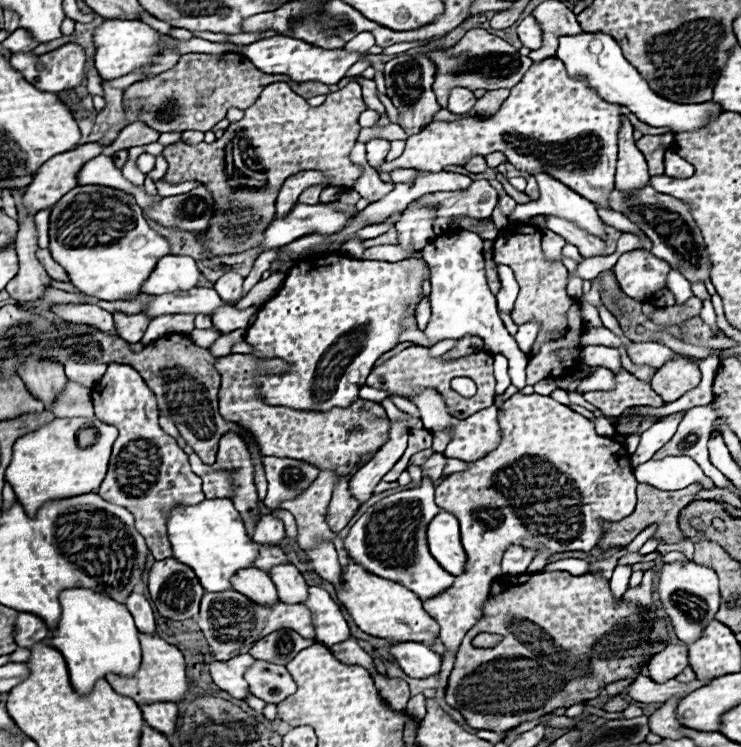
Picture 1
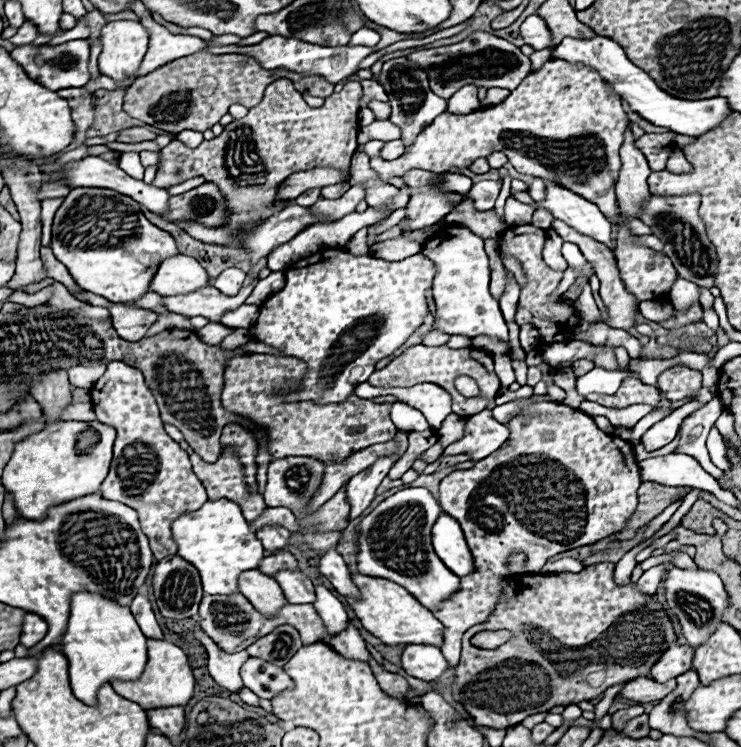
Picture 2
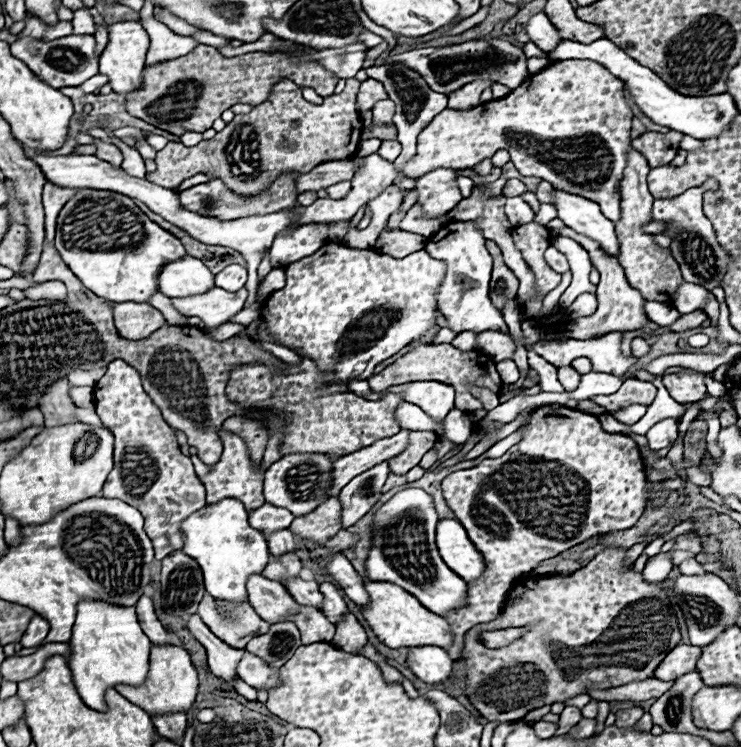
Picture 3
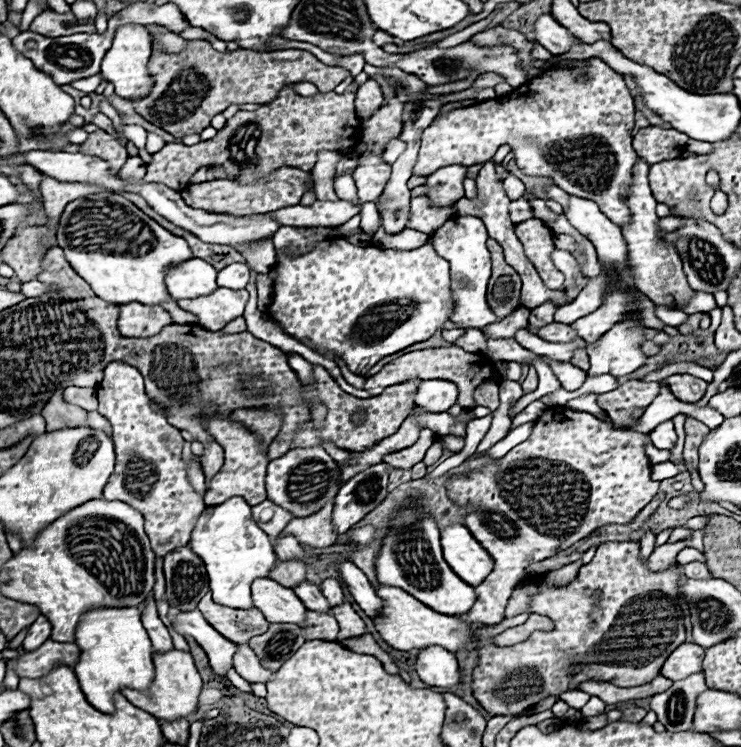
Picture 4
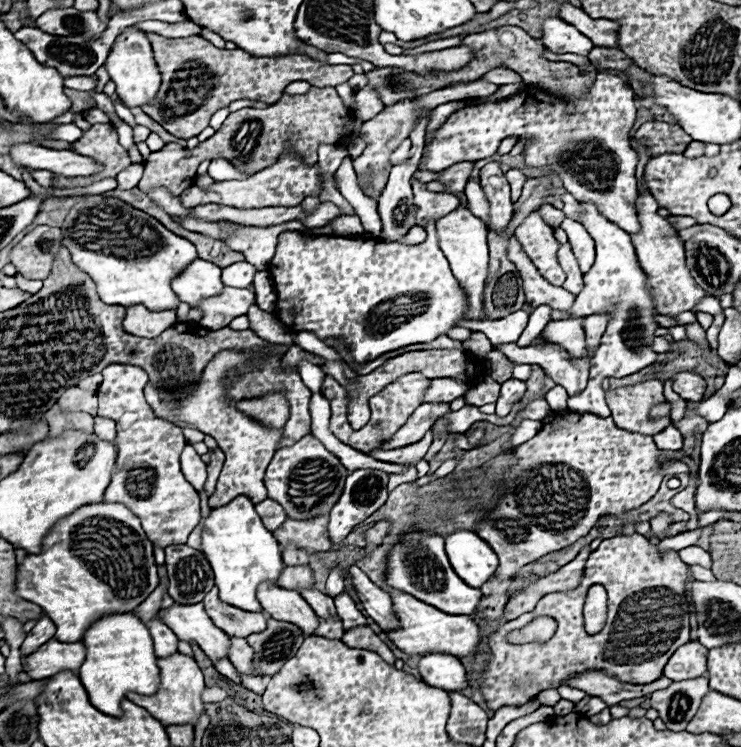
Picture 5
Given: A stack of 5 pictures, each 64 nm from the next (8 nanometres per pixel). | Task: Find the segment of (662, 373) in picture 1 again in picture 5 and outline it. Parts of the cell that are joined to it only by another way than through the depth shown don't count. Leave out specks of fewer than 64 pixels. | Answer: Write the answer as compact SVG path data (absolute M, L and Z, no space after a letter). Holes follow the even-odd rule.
M680 372L672 376L672 388L680 398L690 402L700 402L706 392L707 382L694 372Z

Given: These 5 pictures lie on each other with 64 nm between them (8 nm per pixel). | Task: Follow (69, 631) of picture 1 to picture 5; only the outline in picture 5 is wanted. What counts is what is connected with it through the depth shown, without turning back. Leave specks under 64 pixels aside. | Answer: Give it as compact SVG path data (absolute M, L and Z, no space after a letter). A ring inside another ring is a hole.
M116 612L100 616L98 622L92 622L82 636L86 646L86 660L78 670L80 682L88 692L90 702L108 716L120 716L120 700L128 692L154 694L160 684L160 670L156 666L156 654L148 628L134 612Z

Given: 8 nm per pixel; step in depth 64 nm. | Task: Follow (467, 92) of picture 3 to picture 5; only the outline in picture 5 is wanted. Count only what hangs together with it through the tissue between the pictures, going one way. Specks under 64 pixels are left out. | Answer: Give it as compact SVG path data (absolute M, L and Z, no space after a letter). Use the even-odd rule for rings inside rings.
M494 68L494 70L486 72L486 74L482 76L482 80L484 80L484 82L492 82L492 84L502 86L502 84L514 84L514 82L518 82L518 80L520 80L520 76L518 76L516 72L512 72L512 70Z

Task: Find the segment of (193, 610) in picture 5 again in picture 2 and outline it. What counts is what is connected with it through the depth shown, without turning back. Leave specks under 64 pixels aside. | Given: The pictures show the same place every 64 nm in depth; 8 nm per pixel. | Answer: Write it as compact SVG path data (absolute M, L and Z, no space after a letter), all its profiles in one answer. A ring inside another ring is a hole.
M196 628L196 638L208 650L208 672L214 678L214 682L218 686L238 694L244 688L242 678L240 678L240 668L250 656L244 650L238 654L222 654L218 650L218 646L214 646L214 642L210 642L210 638L200 628Z

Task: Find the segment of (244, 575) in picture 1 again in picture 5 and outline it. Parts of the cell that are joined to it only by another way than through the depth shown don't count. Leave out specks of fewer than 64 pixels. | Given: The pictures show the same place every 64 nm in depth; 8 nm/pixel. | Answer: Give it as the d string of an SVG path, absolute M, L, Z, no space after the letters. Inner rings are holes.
M262 582L256 588L258 602L262 610L280 622L290 622L302 628L306 636L312 636L318 628L318 618L306 604L306 600L296 590L280 588L274 582Z

